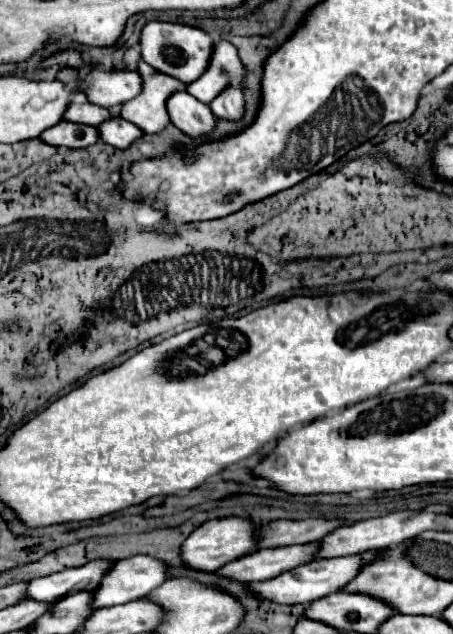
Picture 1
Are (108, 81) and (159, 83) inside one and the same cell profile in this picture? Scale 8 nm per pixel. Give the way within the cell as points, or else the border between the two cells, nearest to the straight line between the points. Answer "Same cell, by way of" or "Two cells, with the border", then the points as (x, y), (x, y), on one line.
Two cells, with the border (118, 110), (119, 107), (122, 107), (124, 105), (124, 102), (132, 101), (132, 98), (137, 98), (142, 93), (143, 78), (137, 71)

